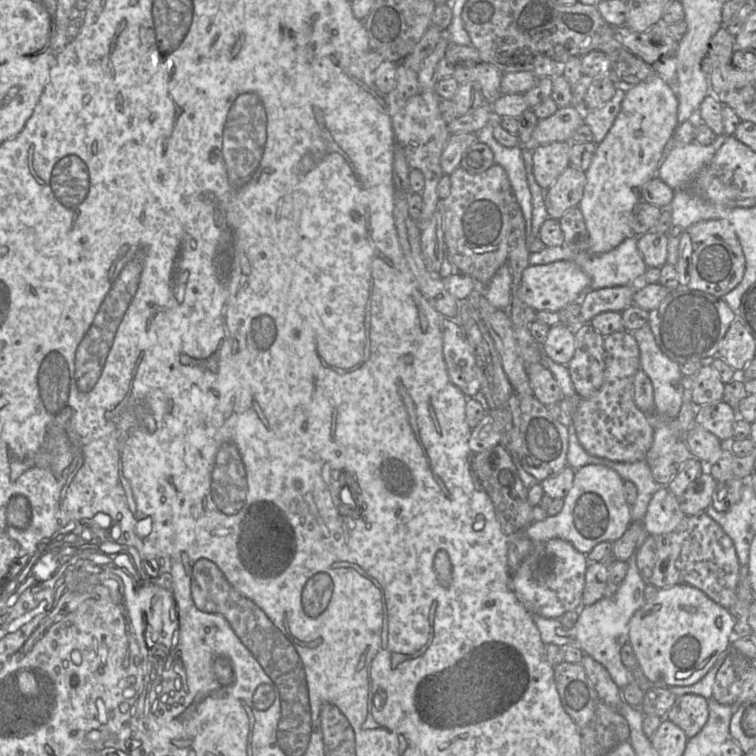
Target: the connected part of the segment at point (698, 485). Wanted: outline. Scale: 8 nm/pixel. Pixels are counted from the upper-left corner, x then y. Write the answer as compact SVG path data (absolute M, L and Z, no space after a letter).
M703 471L677 498L679 506L687 516L696 515L712 505L712 495L717 481L708 471Z

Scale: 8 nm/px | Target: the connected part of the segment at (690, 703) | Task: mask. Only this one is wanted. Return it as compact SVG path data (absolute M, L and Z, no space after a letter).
M697 694L677 696L663 719L668 719L682 729L688 738L692 738L708 720L708 702Z

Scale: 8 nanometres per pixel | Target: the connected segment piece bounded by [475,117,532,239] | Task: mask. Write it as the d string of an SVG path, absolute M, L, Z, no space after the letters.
M493 117L482 129L477 131L477 141L487 144L494 154L496 164L502 166L507 173L510 185L521 207L525 219L526 239L532 228L532 197L528 186L525 165L522 157L523 145L505 147L493 136L497 119Z

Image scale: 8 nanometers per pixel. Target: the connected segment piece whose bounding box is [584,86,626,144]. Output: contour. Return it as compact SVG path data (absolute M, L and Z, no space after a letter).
M618 86L614 96L603 106L590 111L584 111L584 124L588 125L593 133L593 143L600 144L608 134L610 128L614 124L617 115L620 112L621 104L624 99L626 88Z

